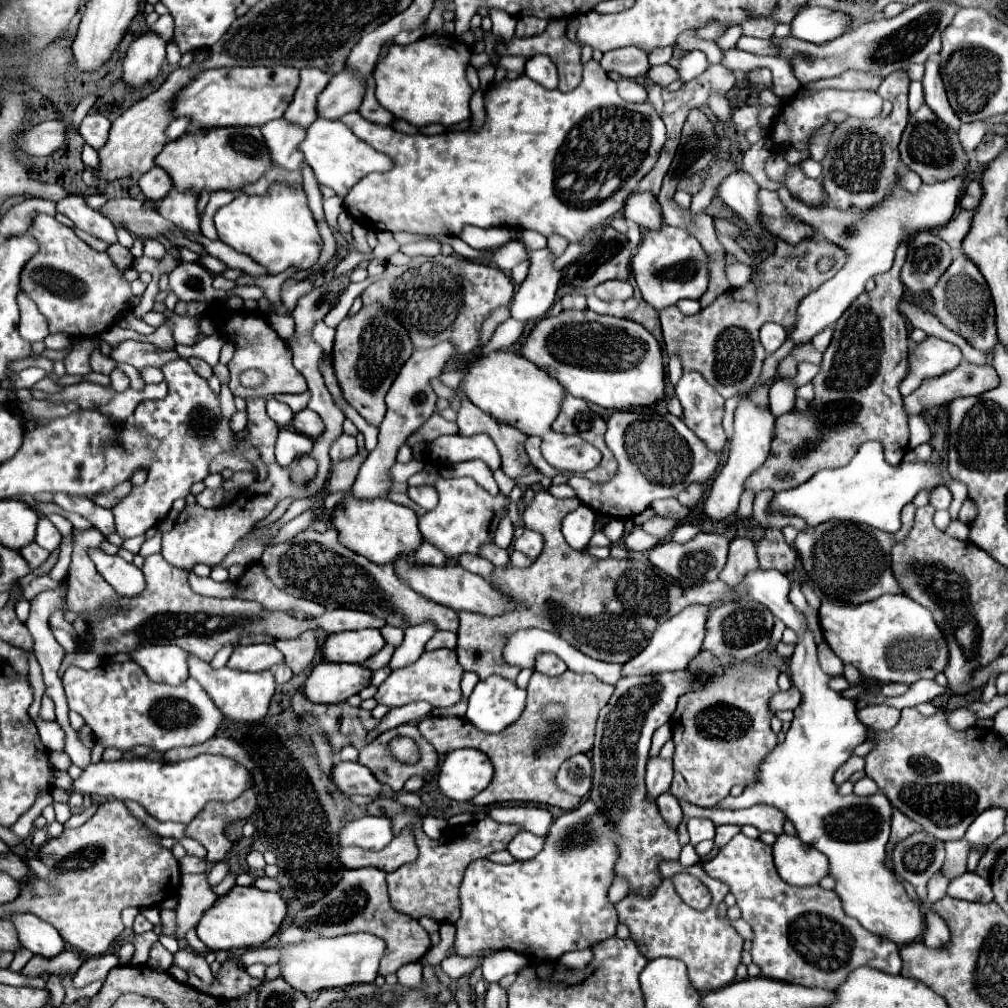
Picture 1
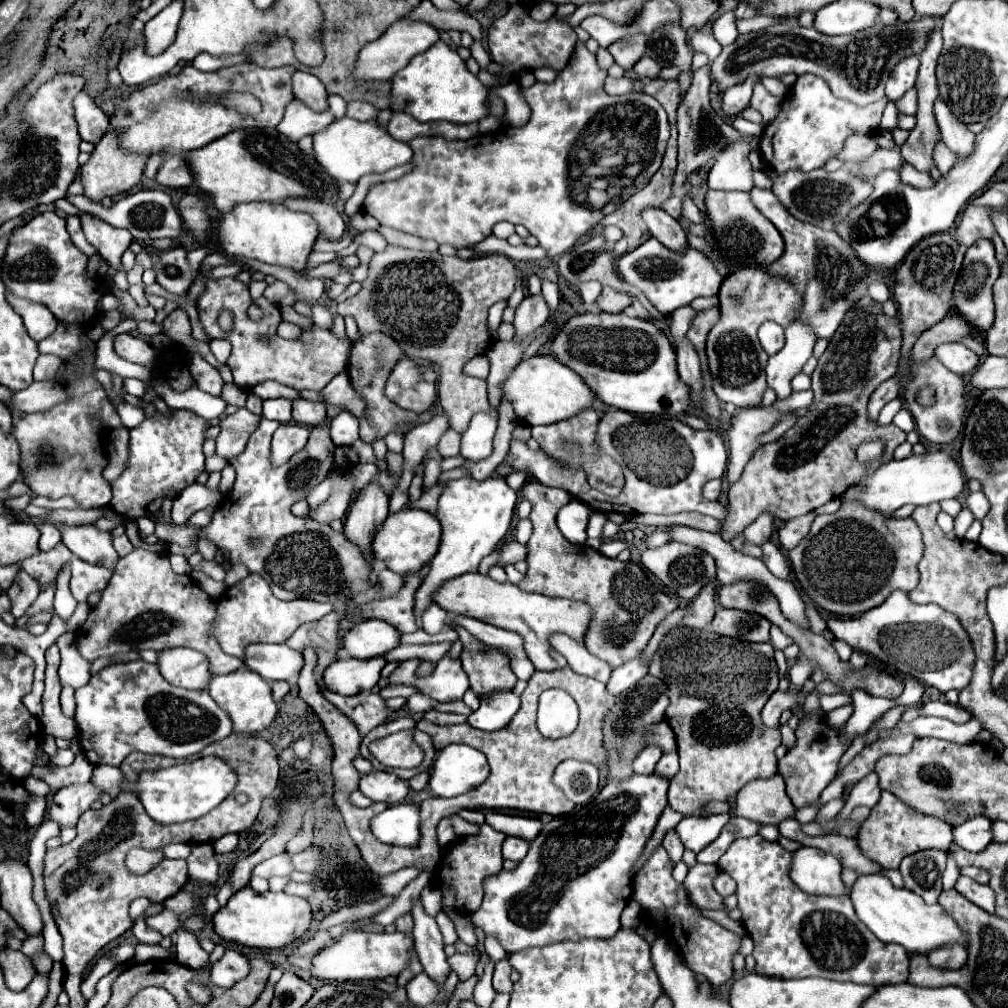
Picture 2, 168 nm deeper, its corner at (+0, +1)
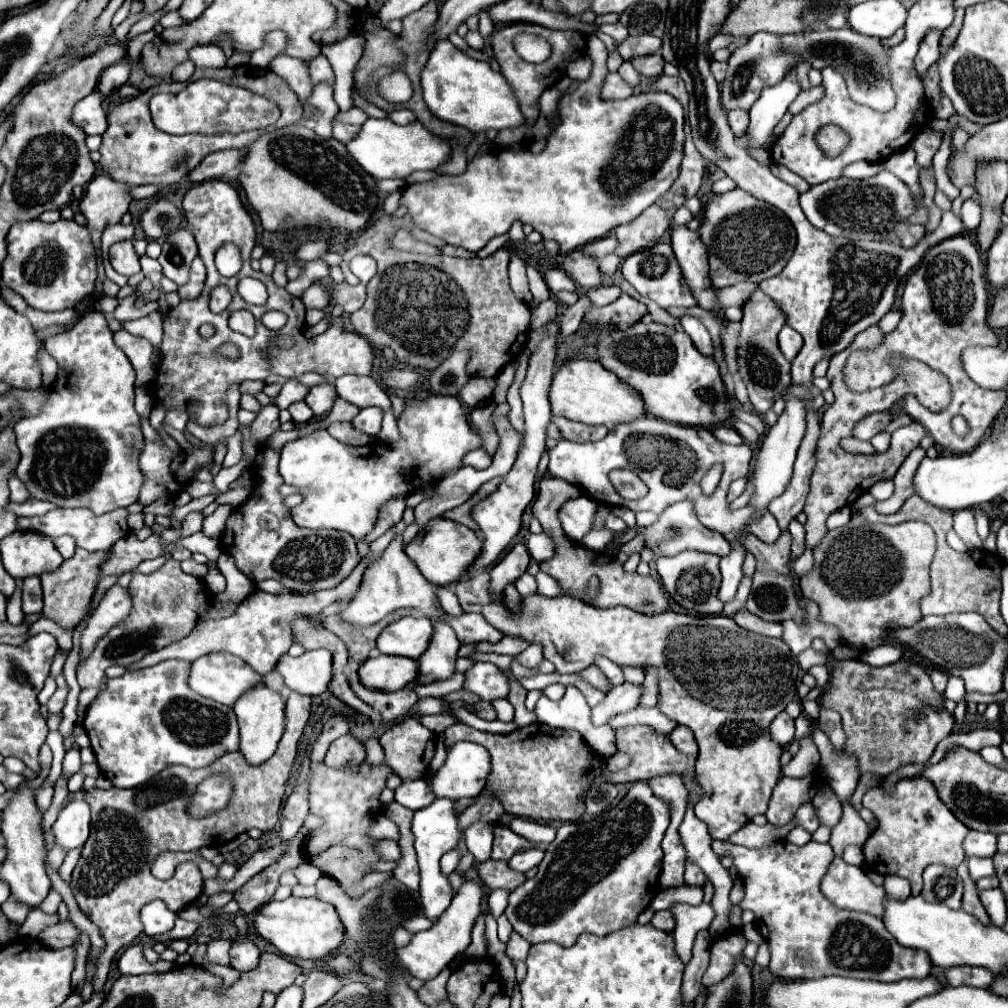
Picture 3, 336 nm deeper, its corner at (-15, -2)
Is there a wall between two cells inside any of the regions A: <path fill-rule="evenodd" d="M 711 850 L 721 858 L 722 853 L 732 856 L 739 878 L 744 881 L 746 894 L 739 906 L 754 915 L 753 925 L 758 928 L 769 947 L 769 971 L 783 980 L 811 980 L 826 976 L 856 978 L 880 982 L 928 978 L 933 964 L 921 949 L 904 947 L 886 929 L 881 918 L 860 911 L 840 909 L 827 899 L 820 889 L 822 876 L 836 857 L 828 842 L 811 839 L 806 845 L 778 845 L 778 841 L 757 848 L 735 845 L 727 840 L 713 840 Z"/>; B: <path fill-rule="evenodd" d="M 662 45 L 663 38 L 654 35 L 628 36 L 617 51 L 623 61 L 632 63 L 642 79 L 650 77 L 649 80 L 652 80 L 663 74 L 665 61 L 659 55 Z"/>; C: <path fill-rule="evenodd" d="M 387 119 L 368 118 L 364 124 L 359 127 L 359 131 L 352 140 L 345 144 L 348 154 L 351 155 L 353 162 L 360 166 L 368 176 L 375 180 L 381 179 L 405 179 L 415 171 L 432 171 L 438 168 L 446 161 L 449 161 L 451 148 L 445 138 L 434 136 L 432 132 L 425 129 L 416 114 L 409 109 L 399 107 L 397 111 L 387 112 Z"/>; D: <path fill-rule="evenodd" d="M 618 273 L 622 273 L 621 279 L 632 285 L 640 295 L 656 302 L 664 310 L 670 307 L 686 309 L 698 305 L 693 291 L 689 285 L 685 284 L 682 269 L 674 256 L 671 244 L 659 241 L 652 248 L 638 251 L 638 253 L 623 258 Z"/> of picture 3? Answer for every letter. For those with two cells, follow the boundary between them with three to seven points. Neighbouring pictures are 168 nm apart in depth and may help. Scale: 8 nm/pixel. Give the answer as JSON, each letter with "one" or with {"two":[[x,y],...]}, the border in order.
{"A":"one","B":{"two":[[658,53],[653,52],[628,60]]},"C":{"two":[[388,118],[398,124],[417,120]]},"D":"one"}

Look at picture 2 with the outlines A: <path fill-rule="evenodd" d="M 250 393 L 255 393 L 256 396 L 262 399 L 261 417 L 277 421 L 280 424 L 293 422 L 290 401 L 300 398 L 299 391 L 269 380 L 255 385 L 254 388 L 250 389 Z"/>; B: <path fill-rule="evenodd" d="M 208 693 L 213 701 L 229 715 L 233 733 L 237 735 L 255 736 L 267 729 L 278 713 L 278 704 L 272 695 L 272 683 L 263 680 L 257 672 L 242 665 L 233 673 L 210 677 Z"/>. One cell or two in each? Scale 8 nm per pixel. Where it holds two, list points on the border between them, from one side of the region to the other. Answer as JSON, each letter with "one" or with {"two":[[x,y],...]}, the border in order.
{"A":{"two":[[262,401],[278,396],[285,397],[289,401]]},"B":"one"}

